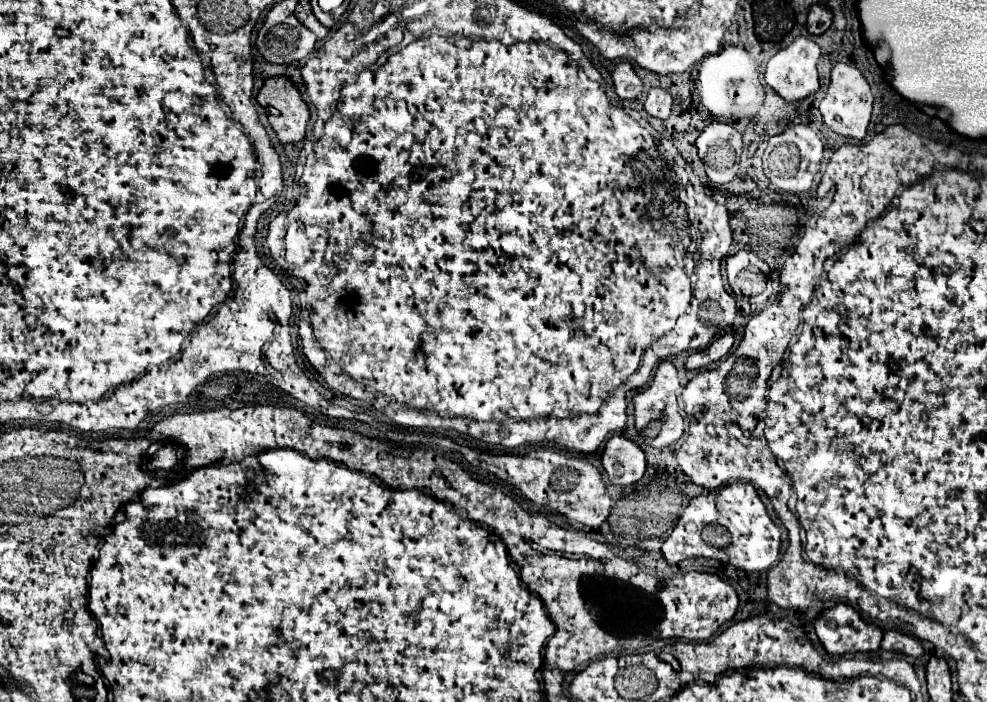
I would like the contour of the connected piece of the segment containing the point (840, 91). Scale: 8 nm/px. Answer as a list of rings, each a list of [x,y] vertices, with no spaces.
[[[836,64],[832,68],[828,92],[820,102],[820,114],[824,118],[824,124],[830,130],[834,130],[836,134],[846,136],[846,138],[854,138],[854,140],[864,140],[868,124],[870,124],[873,102],[874,97],[870,92],[870,84],[860,74],[860,70],[856,66],[852,66],[852,64]]]

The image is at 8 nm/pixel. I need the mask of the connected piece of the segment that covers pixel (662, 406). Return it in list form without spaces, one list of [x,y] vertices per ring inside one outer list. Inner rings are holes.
[[[664,360],[664,362],[658,366],[652,382],[650,382],[648,386],[644,386],[644,388],[634,396],[636,430],[638,430],[638,434],[642,436],[642,440],[644,440],[646,444],[650,444],[650,446],[654,446],[654,448],[666,448],[666,446],[682,446],[684,440],[686,440],[686,436],[688,436],[688,424],[694,424],[694,419],[690,418],[690,416],[687,417],[688,415],[683,411],[685,407],[682,400],[683,390],[679,388],[680,380],[678,380],[678,370],[674,368],[672,362]]]

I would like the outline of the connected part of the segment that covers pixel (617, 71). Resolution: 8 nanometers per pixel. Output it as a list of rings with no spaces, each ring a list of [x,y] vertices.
[[[630,62],[616,64],[616,68],[612,70],[612,82],[614,82],[616,94],[620,98],[624,98],[624,100],[634,100],[642,92],[642,82],[636,76],[636,72],[634,72]]]

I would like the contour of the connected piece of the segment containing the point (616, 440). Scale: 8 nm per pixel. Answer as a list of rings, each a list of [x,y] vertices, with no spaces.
[[[612,436],[604,446],[602,466],[612,484],[628,486],[644,476],[646,454],[634,440],[626,436]]]

